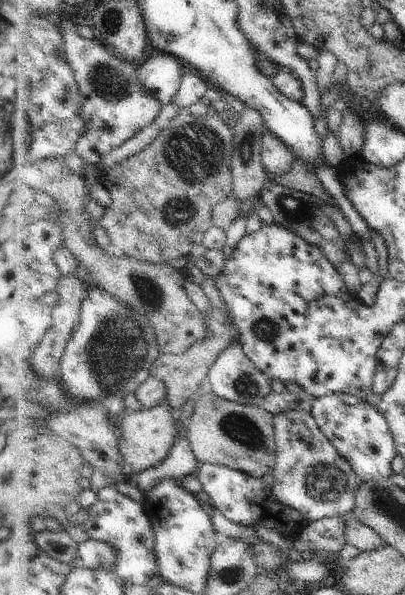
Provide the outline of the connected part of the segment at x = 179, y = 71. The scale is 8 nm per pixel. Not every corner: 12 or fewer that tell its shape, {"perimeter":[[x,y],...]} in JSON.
{"perimeter":[[153,51],[138,75],[168,105],[185,76],[176,55]]}

